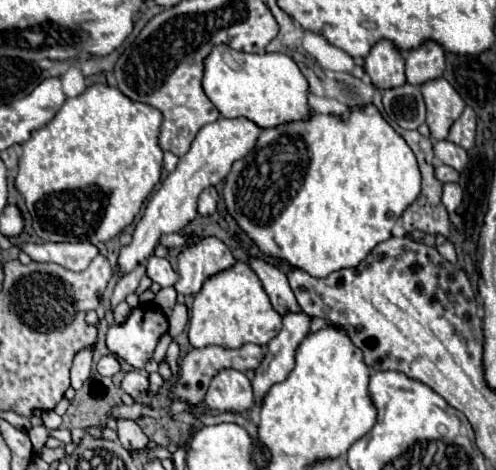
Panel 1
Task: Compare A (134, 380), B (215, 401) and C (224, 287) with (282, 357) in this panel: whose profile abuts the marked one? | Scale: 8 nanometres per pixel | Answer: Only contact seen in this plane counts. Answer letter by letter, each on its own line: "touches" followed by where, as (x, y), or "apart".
A: apart
B: touches (253, 394)
C: touches (277, 333)

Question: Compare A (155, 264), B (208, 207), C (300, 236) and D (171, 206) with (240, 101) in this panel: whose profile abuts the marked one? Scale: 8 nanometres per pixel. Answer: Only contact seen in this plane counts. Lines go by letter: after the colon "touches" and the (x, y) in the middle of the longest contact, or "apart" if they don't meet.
A: apart
B: apart
C: touches (288, 122)
D: touches (245, 118)

